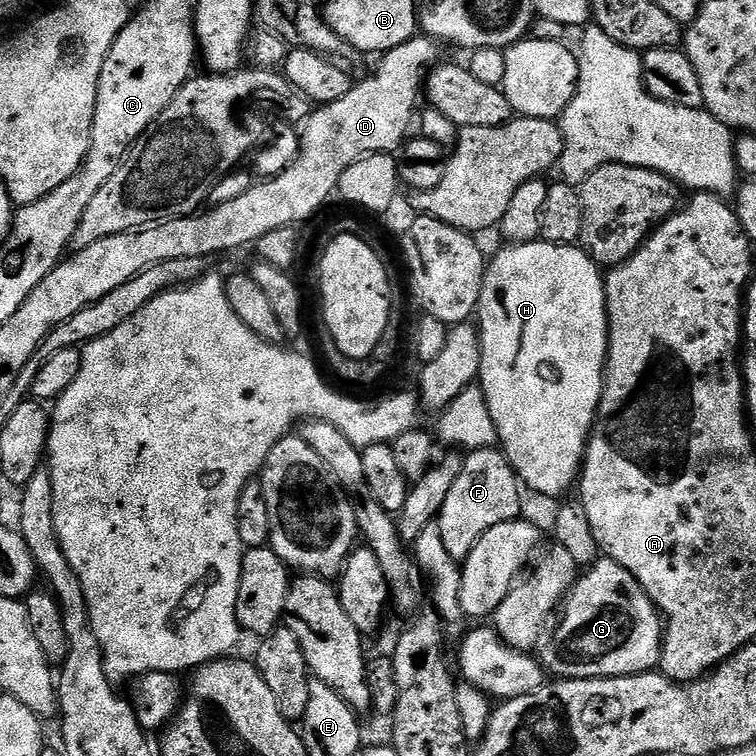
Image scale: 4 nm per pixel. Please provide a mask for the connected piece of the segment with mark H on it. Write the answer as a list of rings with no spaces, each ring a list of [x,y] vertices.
[[[514,244],[504,246],[496,257],[487,261],[484,270],[484,285],[478,309],[478,331],[480,333],[480,375],[478,386],[483,390],[490,410],[490,418],[496,427],[496,438],[508,464],[520,477],[525,489],[533,488],[540,496],[563,497],[568,487],[577,483],[584,463],[584,452],[588,448],[588,435],[596,420],[596,411],[604,393],[604,370],[608,363],[608,303],[604,293],[604,276],[597,264],[583,247],[570,244]]]

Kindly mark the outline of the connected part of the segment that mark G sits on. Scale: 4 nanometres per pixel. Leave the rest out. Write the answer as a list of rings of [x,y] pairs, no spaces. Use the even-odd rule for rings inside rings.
[[[601,558],[587,569],[568,593],[559,620],[556,633],[547,637],[548,645],[546,640],[538,652],[545,673],[552,675],[553,672],[553,677],[562,680],[602,680],[606,676],[637,676],[639,672],[653,671],[660,663],[660,649],[664,646],[662,617],[630,570],[618,566],[618,562]]]

